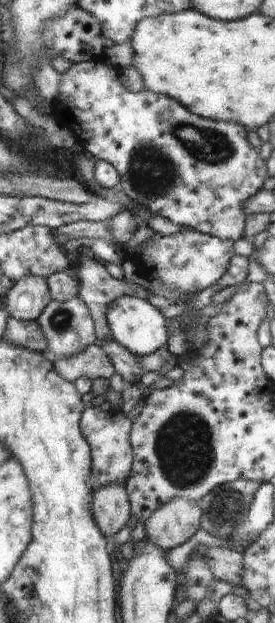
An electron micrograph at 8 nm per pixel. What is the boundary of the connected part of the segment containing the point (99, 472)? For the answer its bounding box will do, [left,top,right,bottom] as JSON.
[80,407,134,488]

